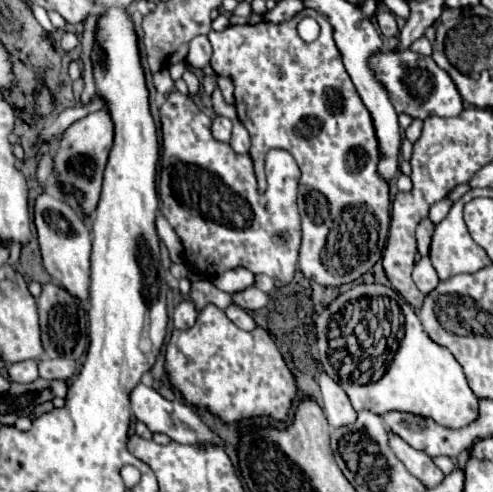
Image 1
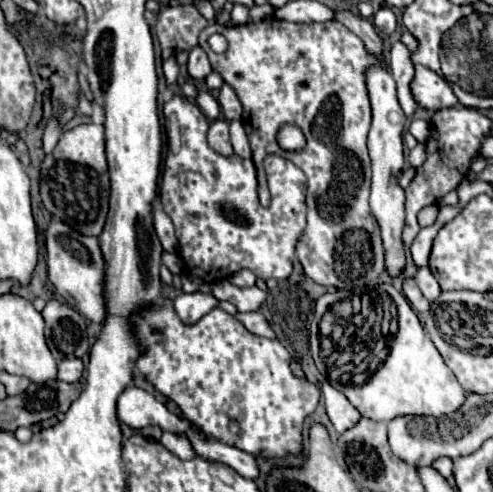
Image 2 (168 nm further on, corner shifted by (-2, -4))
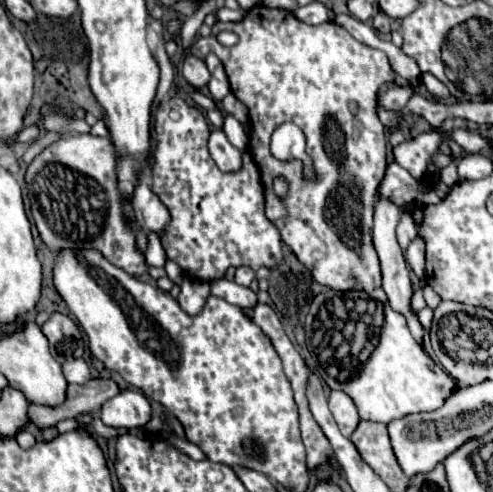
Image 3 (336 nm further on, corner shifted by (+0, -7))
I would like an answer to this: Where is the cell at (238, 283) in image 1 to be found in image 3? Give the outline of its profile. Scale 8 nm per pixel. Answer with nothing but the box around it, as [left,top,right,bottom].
[234,267,256,287]

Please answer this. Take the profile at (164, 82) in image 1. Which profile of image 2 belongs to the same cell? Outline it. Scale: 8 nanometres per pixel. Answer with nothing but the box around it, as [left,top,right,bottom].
[162,58,178,84]

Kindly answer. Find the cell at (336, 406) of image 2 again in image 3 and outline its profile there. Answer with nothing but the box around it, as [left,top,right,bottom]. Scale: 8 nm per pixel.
[330,391,360,437]

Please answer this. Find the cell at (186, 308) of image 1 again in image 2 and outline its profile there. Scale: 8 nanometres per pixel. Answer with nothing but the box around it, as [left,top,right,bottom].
[174,292,238,324]

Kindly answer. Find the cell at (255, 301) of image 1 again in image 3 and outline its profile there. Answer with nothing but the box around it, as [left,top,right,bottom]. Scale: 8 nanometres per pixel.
[212,279,258,309]

